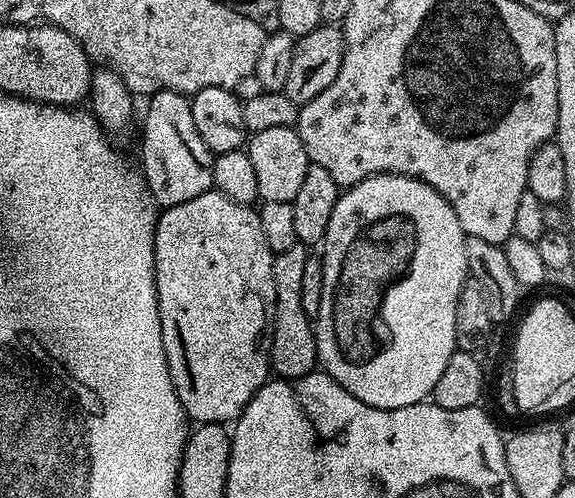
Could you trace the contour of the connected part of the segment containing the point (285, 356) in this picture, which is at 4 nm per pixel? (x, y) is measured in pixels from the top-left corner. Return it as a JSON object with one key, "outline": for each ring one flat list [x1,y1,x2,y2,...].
{"outline":[[297,244,272,259,274,313,270,318,270,370,281,378,301,378,318,366,314,322,302,312,302,275,309,257,309,247]]}

